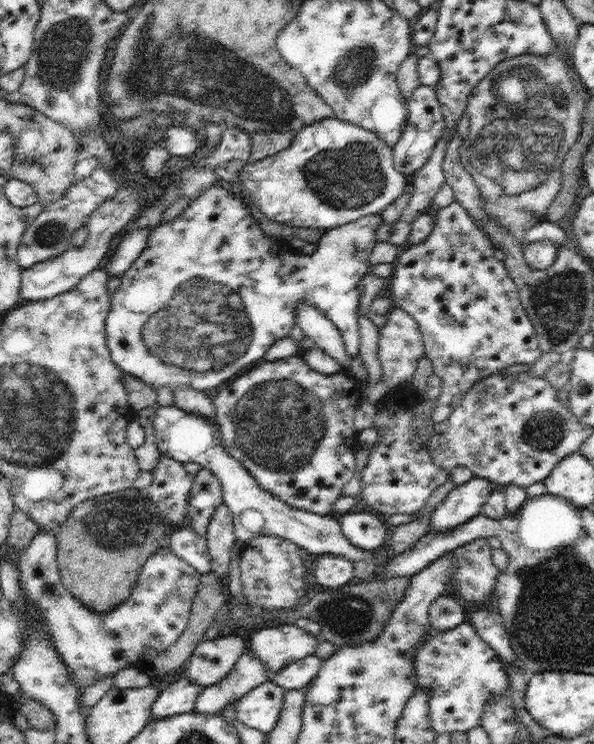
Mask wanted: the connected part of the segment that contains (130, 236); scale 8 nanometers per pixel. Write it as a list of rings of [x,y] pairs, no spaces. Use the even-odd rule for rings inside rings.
[[[131,226],[126,229],[126,233],[121,236],[118,244],[116,244],[114,254],[105,262],[104,269],[109,276],[116,275],[120,277],[122,273],[130,268],[130,265],[144,250],[144,244],[146,244],[152,229],[152,226],[141,229]]]

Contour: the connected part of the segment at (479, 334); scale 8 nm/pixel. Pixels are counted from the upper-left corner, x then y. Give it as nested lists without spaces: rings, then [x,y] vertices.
[[[454,200],[450,206],[438,211],[434,229],[428,238],[420,244],[407,244],[400,249],[391,274],[390,297],[392,306],[404,309],[418,323],[425,353],[433,365],[433,374],[442,380],[442,393],[430,417],[434,424],[446,420],[463,394],[472,385],[476,386],[479,380],[513,365],[532,365],[542,354],[515,282],[504,262],[494,256],[496,246],[491,238],[472,221],[459,202]]]

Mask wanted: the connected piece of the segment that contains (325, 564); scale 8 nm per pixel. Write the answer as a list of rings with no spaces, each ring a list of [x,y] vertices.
[[[324,554],[315,557],[315,583],[328,589],[337,589],[353,579],[353,562],[345,556]]]

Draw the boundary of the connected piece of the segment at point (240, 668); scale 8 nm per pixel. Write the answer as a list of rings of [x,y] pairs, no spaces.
[[[246,649],[228,676],[214,685],[203,688],[193,710],[218,715],[228,703],[242,699],[250,690],[266,681],[266,665],[254,655],[254,651]]]

